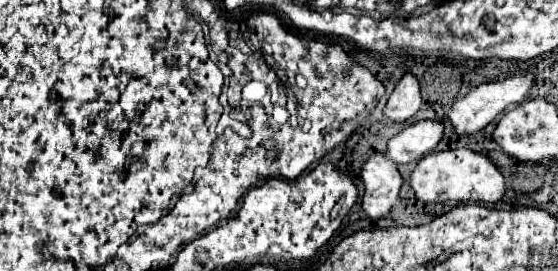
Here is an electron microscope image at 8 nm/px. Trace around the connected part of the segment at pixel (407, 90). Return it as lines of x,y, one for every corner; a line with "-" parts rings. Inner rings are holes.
405,74
387,100
385,116
391,122
405,122
413,118
419,112
419,108
421,108
419,82
413,74

